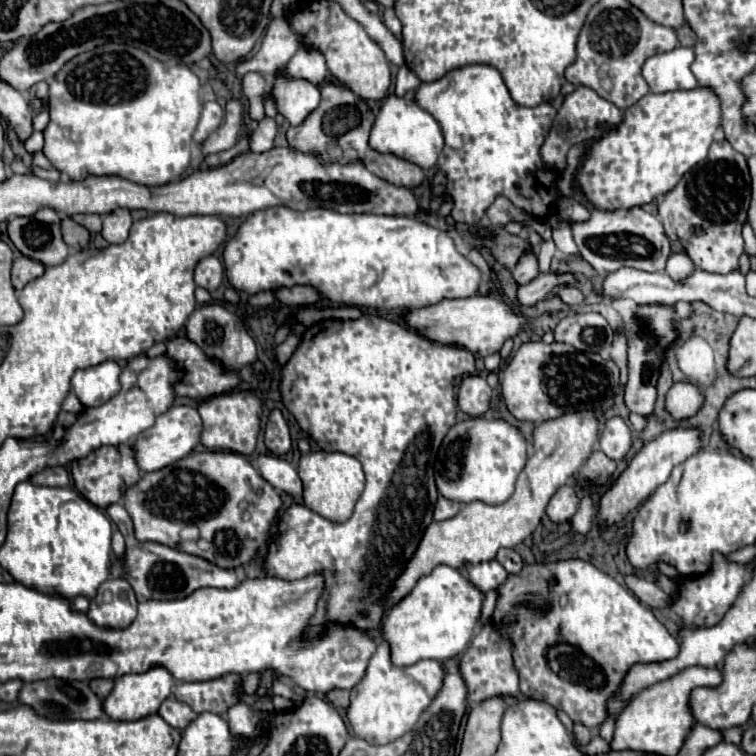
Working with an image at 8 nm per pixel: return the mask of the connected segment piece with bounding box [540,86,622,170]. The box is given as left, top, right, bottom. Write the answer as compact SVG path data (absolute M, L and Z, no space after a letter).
M578 86L572 94L568 94L554 118L554 124L550 128L550 134L548 138L544 140L542 148L540 148L540 156L544 160L544 164L548 168L554 168L554 170L564 170L566 168L566 154L568 150L574 146L574 144L580 144L584 140L590 140L590 138L596 138L602 134L602 130L598 128L600 122L606 122L608 126L614 126L622 120L622 112L620 108L616 108L612 102L608 102L606 98L598 96L592 88L588 86Z

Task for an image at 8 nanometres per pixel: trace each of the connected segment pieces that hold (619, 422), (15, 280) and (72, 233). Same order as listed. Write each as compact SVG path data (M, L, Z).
M614 416L604 424L602 436L600 436L600 450L608 458L620 462L624 456L628 456L632 444L634 444L634 432L626 424L626 420L622 420L620 416Z
M20 256L14 260L14 266L12 266L12 286L16 292L20 292L28 282L36 280L42 274L44 274L44 266L40 262Z
M68 216L62 218L62 236L70 248L86 248L90 244L90 232Z

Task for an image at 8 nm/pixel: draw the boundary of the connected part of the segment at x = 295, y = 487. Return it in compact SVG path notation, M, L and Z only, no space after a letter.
M262 454L256 458L256 464L260 468L260 476L276 490L288 492L294 498L302 496L302 482L298 478L298 472L286 460L274 454Z

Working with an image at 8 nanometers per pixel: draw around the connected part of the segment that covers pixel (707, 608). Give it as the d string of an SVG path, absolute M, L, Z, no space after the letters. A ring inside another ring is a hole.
M714 554L714 562L708 570L708 574L700 578L684 578L678 582L678 596L670 604L670 608L680 616L680 620L688 626L712 626L722 620L724 612L732 606L736 600L740 588L744 584L744 566L730 564L724 560L724 556Z

